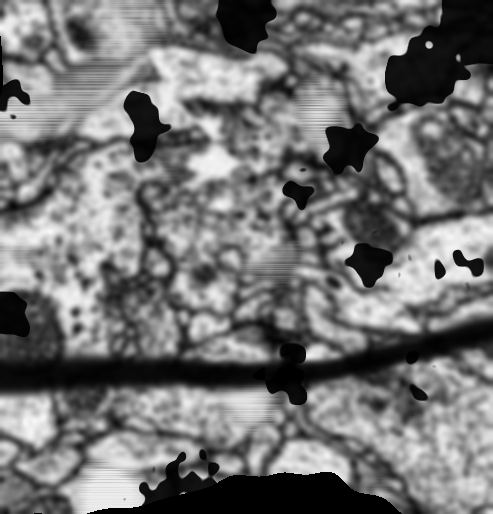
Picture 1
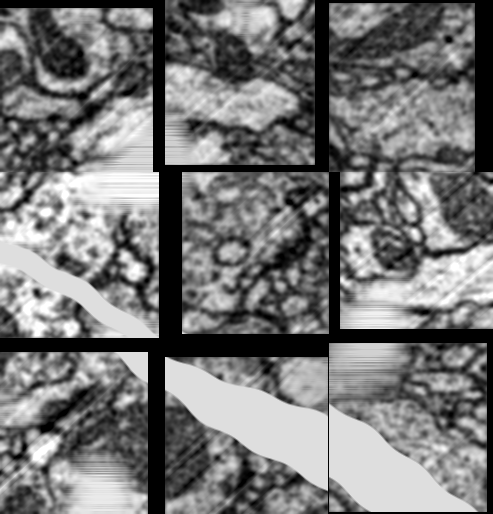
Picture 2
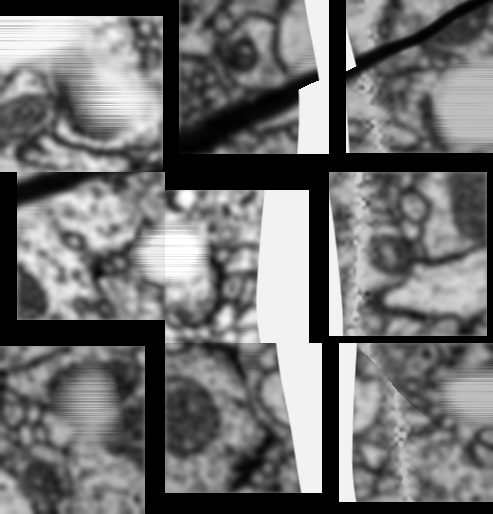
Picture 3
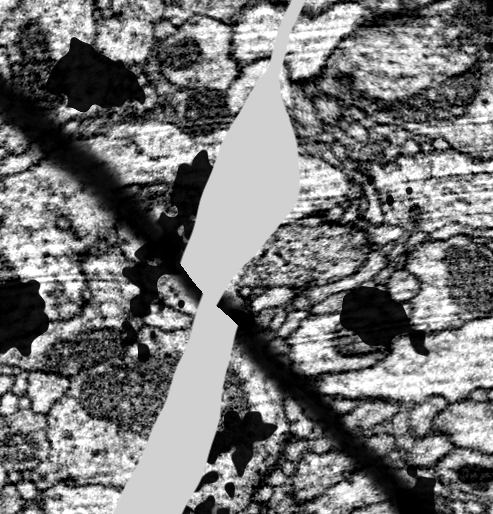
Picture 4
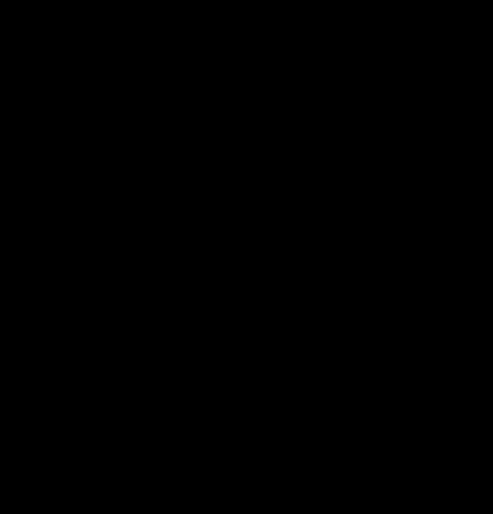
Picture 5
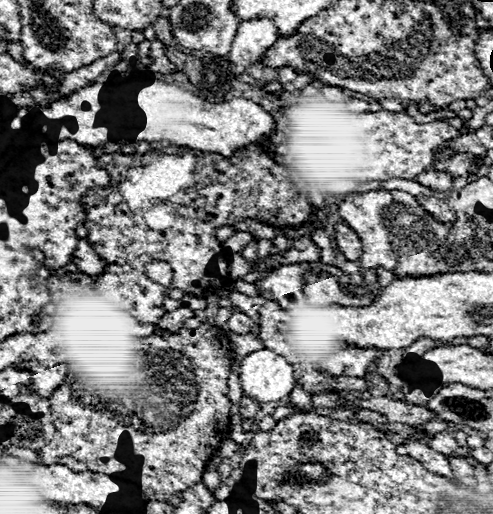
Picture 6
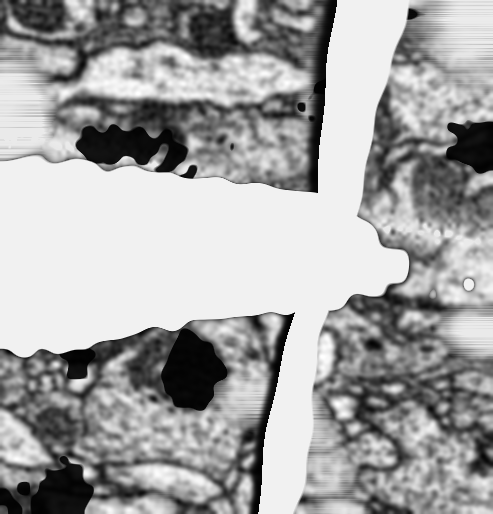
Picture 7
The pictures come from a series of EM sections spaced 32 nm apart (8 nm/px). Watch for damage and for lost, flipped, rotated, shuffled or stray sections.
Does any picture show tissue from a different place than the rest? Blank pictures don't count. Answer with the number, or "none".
none

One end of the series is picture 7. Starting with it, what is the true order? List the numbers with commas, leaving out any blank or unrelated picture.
7, 3, 4, 2, 6, 1

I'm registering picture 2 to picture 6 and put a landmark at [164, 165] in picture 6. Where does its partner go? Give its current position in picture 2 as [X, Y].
[195, 145]

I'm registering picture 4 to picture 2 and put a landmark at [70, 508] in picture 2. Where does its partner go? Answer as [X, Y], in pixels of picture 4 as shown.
[66, 455]

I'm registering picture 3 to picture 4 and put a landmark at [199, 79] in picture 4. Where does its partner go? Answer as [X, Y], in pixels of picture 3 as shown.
[262, 82]

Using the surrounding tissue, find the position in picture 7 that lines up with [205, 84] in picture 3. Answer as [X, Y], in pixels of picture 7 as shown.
[125, 5]

